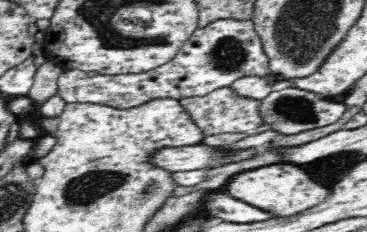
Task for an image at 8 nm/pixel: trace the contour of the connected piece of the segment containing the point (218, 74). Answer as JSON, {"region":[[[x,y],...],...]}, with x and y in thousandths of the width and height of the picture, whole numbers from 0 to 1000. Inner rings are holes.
{"region":[[[613,78],[540,116],[460,267],[392,315],[243,328],[221,297],[174,297],[158,332],[158,409],[188,448],[226,440],[346,474],[422,422],[488,431],[559,414],[580,388],[629,371],[646,336],[736,315],[730,241],[692,95]]]}

